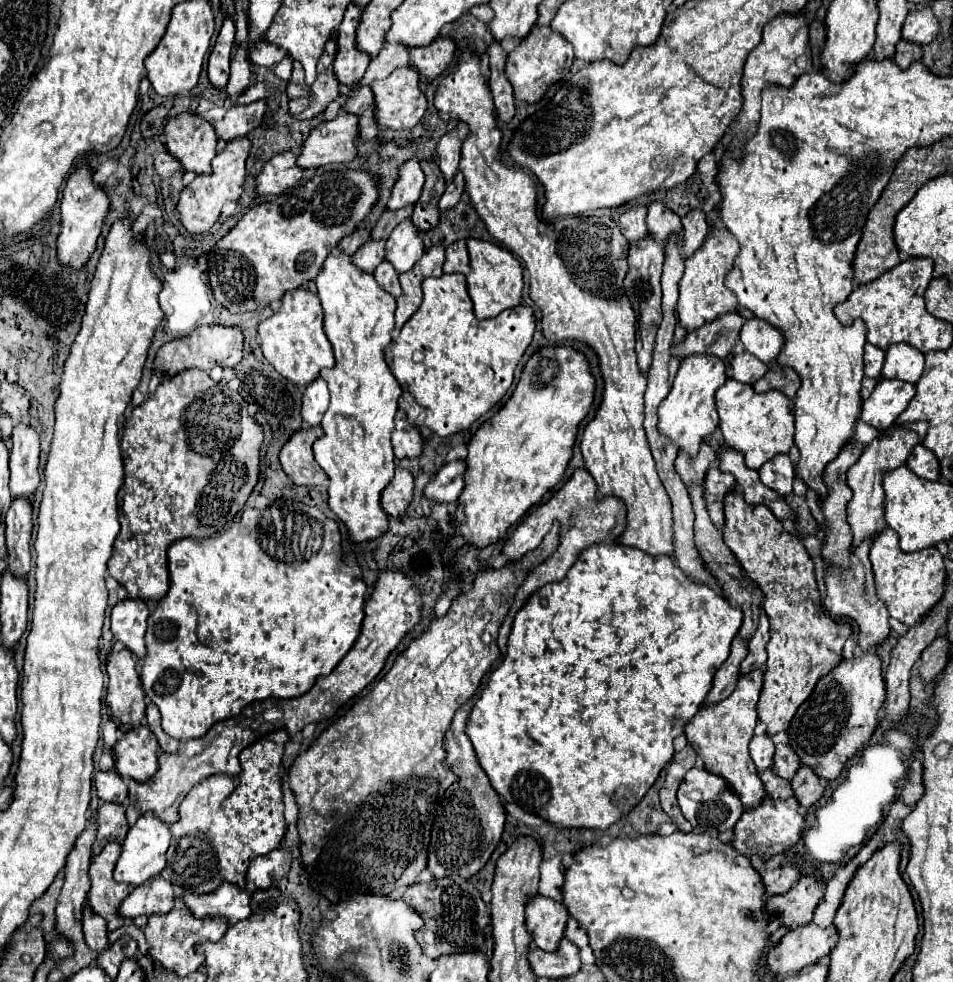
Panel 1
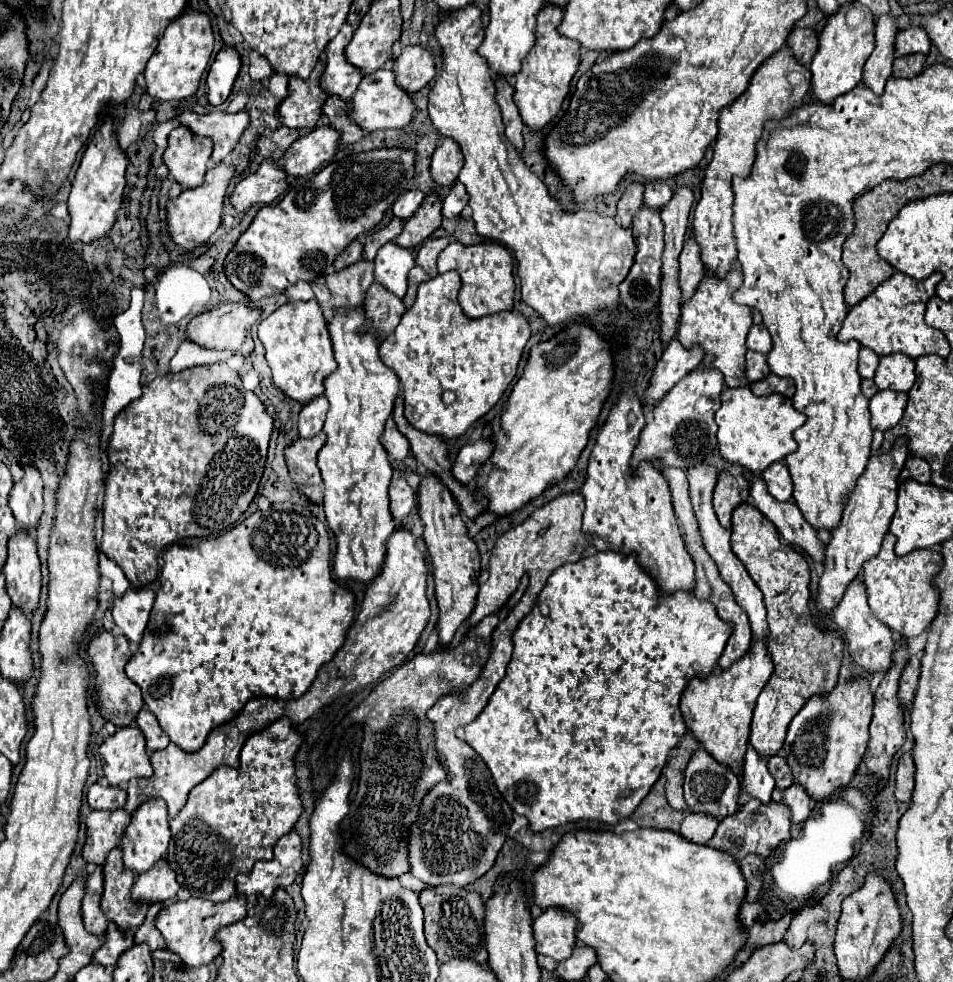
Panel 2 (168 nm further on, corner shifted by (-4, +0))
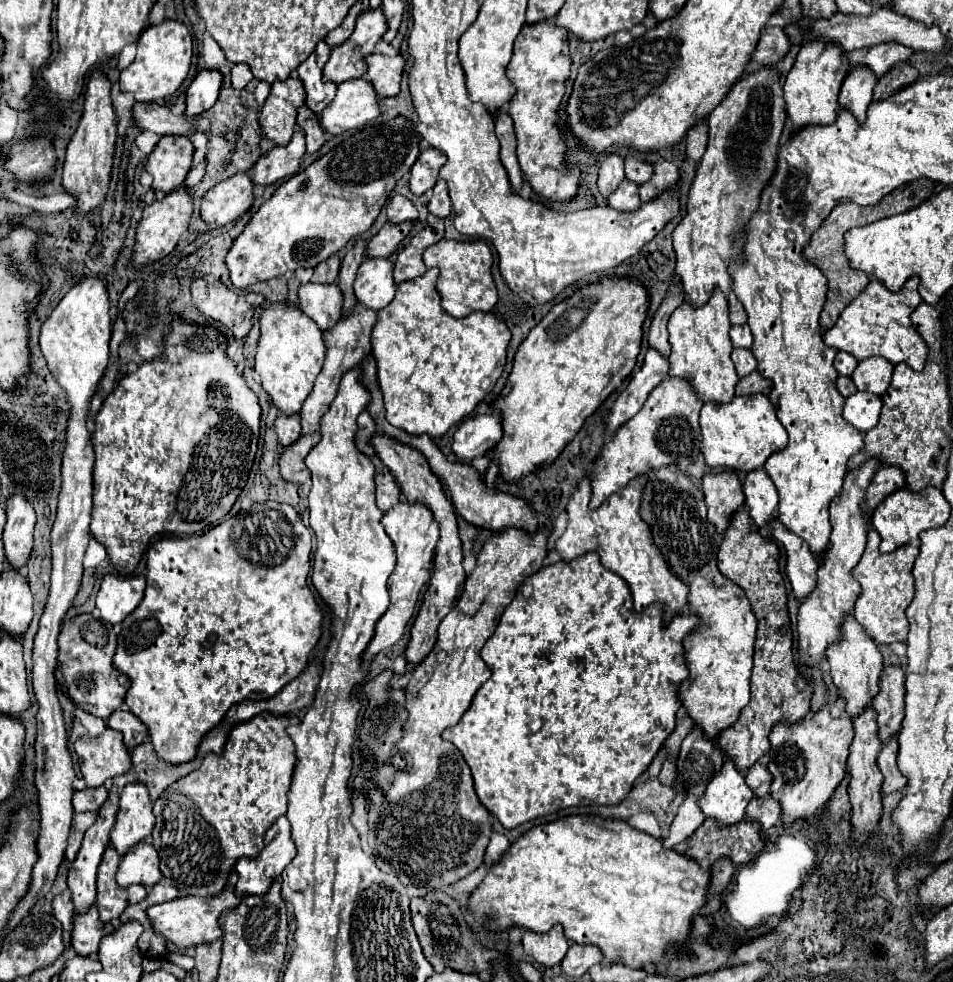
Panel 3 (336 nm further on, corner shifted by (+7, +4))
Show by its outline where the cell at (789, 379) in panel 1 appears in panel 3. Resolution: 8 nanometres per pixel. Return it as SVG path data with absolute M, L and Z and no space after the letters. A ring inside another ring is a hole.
M752 371L750 375L746 375L738 381L736 395L756 395L756 393L768 395L770 389L772 389L772 383L768 379L764 379L762 375L758 375L758 371Z

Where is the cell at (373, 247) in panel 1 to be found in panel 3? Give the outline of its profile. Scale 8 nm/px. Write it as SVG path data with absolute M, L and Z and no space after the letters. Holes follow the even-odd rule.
M306 283L298 291L298 309L306 313L320 331L328 331L340 317L342 311L342 293L336 283L332 285L318 285Z

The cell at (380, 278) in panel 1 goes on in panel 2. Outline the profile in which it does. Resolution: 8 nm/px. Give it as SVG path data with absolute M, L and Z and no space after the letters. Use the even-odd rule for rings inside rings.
M373 283L365 295L365 309L369 321L381 331L381 337L389 335L401 321L401 315L405 313L403 299L397 299L397 295L389 295L381 283Z

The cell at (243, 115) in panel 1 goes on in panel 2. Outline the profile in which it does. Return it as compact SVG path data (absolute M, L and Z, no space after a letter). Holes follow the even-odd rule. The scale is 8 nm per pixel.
M211 111L205 115L199 113L183 113L177 117L181 125L187 125L195 135L205 135L213 139L213 163L219 163L229 157L235 143L243 135L249 125L249 113L225 113Z

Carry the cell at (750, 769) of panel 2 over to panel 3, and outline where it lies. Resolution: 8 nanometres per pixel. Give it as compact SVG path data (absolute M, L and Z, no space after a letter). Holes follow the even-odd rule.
M728 759L722 765L722 771L718 771L718 775L708 783L698 805L708 819L718 823L718 827L728 827L744 817L746 805L752 797L754 793L746 785L744 775Z

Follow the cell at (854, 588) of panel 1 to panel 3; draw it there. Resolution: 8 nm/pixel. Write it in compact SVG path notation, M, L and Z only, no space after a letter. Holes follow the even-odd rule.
M846 615L844 619L842 639L828 649L828 663L830 663L832 681L838 689L838 697L846 701L848 715L852 719L858 717L864 709L872 705L874 695L880 691L878 681L880 681L884 665L882 665L882 653L878 651L876 643L868 637L868 633L862 629L862 625L852 615Z

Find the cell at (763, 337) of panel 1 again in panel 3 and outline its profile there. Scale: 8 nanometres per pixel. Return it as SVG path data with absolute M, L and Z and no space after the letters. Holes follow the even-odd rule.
M734 325L730 329L730 341L734 347L750 347L752 345L752 333L748 325Z

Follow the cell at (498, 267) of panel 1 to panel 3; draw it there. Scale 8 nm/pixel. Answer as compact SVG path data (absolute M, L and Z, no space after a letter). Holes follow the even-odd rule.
M440 239L424 251L424 263L428 267L438 267L440 277L436 289L442 295L442 307L452 317L468 317L474 311L490 311L496 305L496 285L490 273L492 253L490 247L480 239L447 240Z

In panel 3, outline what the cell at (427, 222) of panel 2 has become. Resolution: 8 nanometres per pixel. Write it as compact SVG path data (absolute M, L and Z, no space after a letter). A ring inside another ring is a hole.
M386 223L382 229L380 229L380 233L378 235L374 235L370 241L368 241L368 245L366 245L366 255L364 257L376 257L376 259L386 259L386 257L390 257L396 249L398 249L398 245L400 245L400 241L412 231L412 227L414 225L410 225L410 223L402 223L402 225L394 225L394 223Z

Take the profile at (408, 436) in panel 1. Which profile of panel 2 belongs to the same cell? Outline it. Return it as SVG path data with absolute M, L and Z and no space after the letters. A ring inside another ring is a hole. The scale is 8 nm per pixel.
M389 417L387 423L385 423L385 433L381 437L381 443L385 445L387 453L393 459L401 461L401 459L405 459L411 453L409 439L405 439L405 435L401 435L401 431L397 431L397 425L393 423L393 417Z

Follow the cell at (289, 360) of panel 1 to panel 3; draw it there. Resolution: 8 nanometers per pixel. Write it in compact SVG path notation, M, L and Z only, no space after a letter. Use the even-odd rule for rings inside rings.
M272 305L264 309L260 317L260 331L262 335L254 357L254 371L260 375L262 389L270 395L270 401L280 413L300 413L326 357L322 331L308 315L302 315L298 307L290 305Z

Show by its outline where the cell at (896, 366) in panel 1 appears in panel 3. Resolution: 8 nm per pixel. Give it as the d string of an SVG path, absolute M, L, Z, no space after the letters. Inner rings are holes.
M870 357L858 363L852 373L852 381L858 391L868 391L874 395L884 395L890 385L894 365L882 357Z

